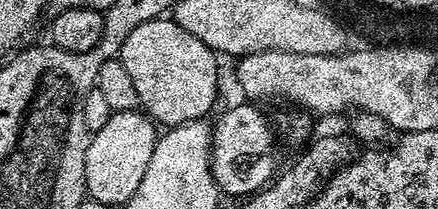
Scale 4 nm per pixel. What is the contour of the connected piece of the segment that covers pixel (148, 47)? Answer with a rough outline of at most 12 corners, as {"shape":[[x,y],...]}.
{"shape":[[171,18],[119,58],[158,125],[210,115],[218,57]]}

